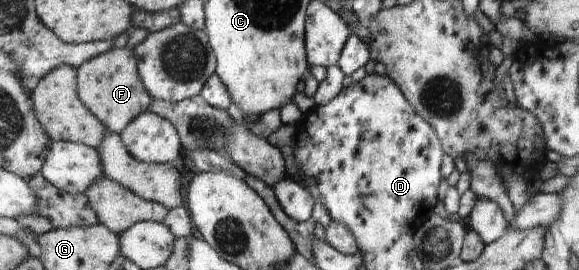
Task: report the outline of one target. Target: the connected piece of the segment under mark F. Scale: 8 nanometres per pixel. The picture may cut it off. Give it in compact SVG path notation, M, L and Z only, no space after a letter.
M130 47L109 49L78 68L78 94L99 122L112 133L121 135L143 113L150 110L153 98L138 74L134 51Z

